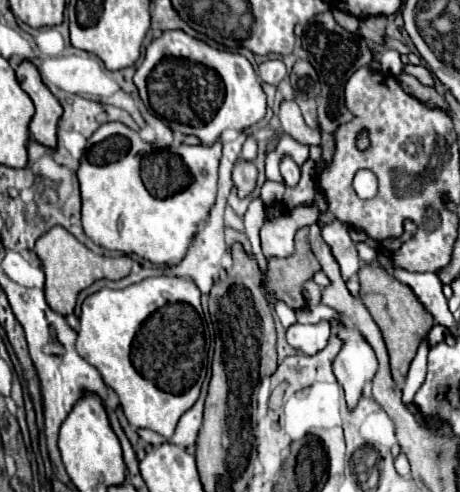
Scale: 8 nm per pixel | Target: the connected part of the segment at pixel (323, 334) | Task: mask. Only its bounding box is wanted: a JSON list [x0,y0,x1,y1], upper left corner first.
[288,321,330,355]

